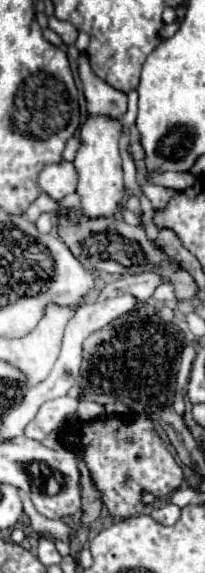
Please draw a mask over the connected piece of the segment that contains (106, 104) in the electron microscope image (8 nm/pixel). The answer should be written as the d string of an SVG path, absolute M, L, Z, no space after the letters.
M81 53L77 57L77 69L79 69L79 77L83 81L87 113L121 119L123 113L127 111L127 95L119 95L119 91L111 91L111 87L107 87L107 83L103 83L99 77L95 77L85 53Z

